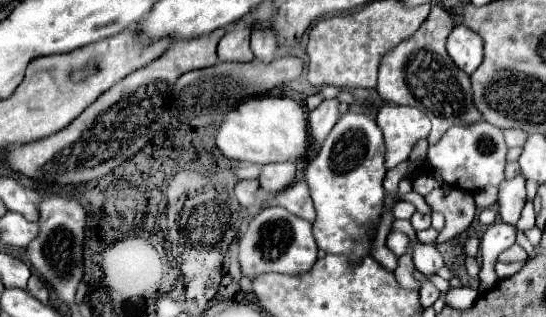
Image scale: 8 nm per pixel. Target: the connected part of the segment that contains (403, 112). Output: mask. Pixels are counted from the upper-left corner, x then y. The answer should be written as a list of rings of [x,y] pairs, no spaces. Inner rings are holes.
[[[385,105],[377,115],[377,125],[385,137],[385,167],[393,169],[401,161],[409,159],[413,145],[425,139],[431,131],[429,117],[415,107]]]

